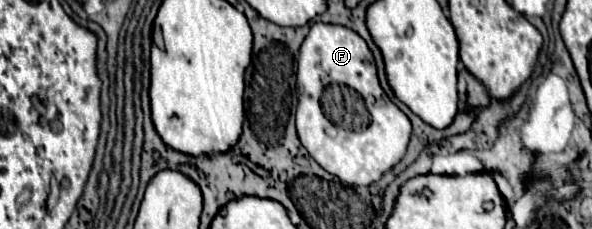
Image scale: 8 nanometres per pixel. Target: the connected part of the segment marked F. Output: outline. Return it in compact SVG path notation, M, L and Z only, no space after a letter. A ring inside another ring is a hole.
M315 23L311 27L299 55L297 93L299 93L299 107L297 107L299 139L319 165L331 175L339 177L341 181L353 187L373 185L405 157L413 131L411 121L381 89L373 53L353 29L327 23ZM327 91L335 93L335 97L331 99L331 111L325 111L323 103L323 99L327 99L325 97ZM367 125L369 133L353 133L342 129L342 127L365 129Z

